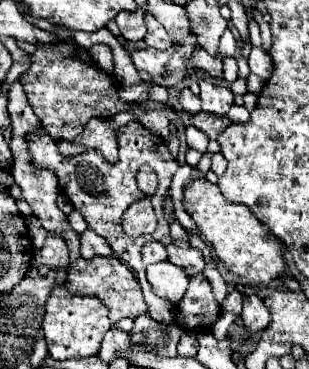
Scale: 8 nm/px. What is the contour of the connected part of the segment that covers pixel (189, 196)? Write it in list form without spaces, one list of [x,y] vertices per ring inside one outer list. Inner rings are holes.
[[[207,179],[191,181],[183,189],[183,209],[193,217],[201,231],[203,241],[213,245],[217,259],[225,265],[229,273],[247,277],[255,283],[259,281],[267,283],[281,277],[281,271],[285,269],[281,241],[269,235],[271,231],[263,223],[259,223],[259,219],[245,205],[229,203],[221,195],[217,185],[209,183]]]

